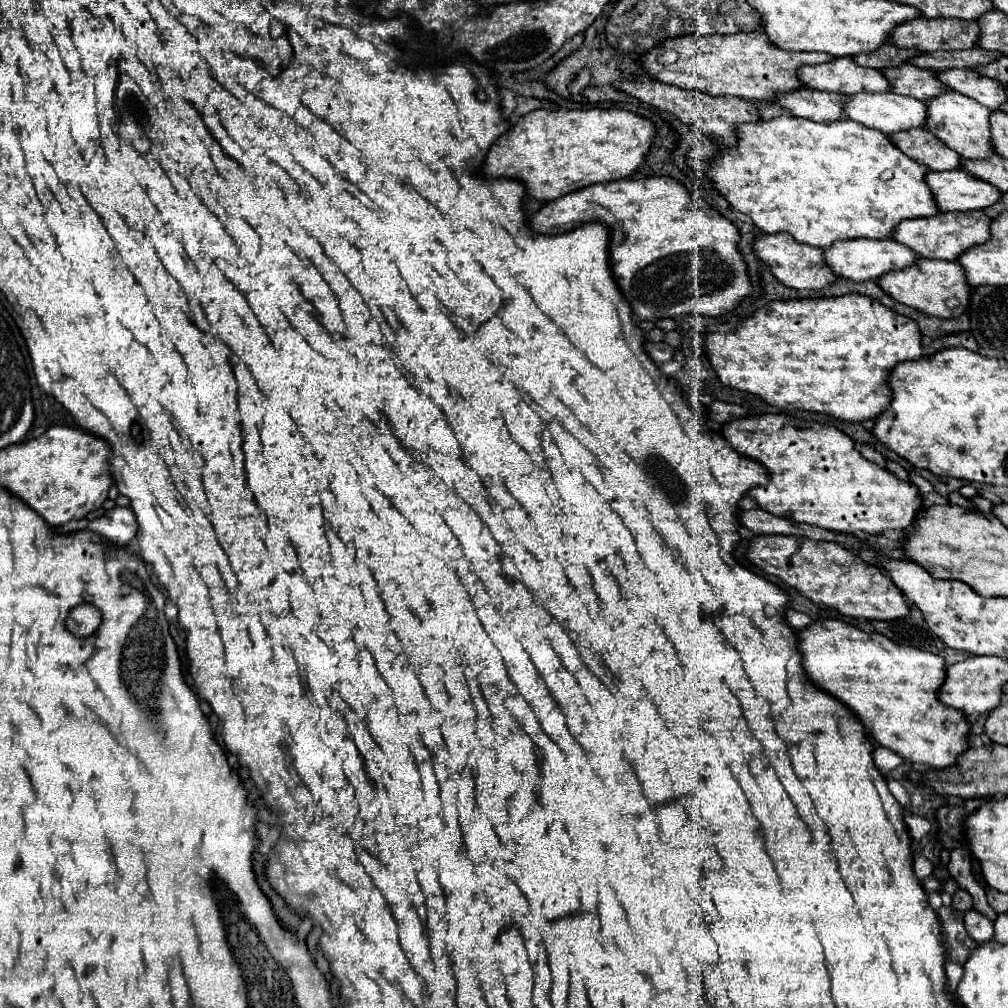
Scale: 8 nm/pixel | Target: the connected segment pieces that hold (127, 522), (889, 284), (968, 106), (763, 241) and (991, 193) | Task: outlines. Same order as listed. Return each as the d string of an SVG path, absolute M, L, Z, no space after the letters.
M112 507L102 517L90 521L88 529L112 539L112 543L124 545L132 535L136 535L134 511L130 511L130 507Z
M918 259L916 263L900 269L888 271L876 279L878 287L896 299L902 305L914 307L928 315L936 317L958 317L966 311L970 285L964 279L964 269L956 261L936 261L936 259Z
M944 91L926 105L926 129L938 137L946 147L956 151L960 157L966 159L980 159L994 155L992 147L988 147L988 115L990 111L976 103L974 99L968 99L966 95L960 95L956 91Z
M774 233L774 235L760 235L754 239L752 243L752 253L764 261L772 275L786 287L792 289L814 289L820 291L828 285L832 285L836 281L836 275L832 275L832 271L828 271L828 265L824 263L822 251L816 247L808 247L804 243L796 243L790 235L784 233Z
M962 169L928 171L924 181L930 187L940 211L986 209L1002 195L994 187L984 185L984 181L972 179L972 175Z

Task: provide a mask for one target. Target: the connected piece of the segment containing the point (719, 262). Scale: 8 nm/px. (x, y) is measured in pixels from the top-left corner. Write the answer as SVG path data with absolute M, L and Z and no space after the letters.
M648 177L638 181L622 179L602 185L588 185L560 199L548 201L540 211L528 217L528 227L534 233L552 235L570 231L576 225L588 221L596 221L612 229L608 247L612 275L622 295L628 299L634 317L638 319L654 321L682 313L702 313L710 317L720 317L752 293L752 285L746 275L746 263L738 253L738 229L718 211L714 211L714 215L700 211L694 205L694 197L670 177Z

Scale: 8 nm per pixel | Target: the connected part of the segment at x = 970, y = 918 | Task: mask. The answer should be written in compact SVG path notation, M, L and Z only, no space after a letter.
M974 909L966 911L966 915L964 915L964 927L966 927L966 933L976 943L986 943L994 935L994 923L990 919L986 919L984 915L980 915L978 911L974 911Z

